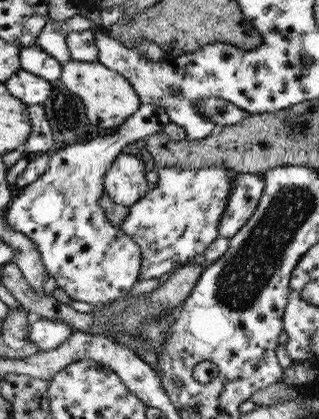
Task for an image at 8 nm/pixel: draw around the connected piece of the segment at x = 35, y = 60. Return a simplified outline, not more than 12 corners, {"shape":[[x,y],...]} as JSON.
{"shape":[[37,45],[21,48],[20,64],[49,82],[62,64]]}

